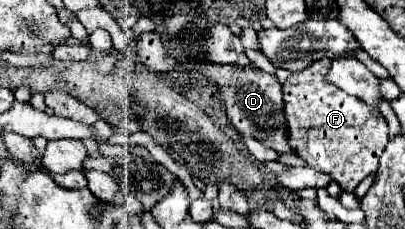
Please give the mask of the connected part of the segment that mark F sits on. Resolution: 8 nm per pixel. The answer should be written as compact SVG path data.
M320 58L316 64L310 64L308 70L292 74L282 84L288 134L292 148L296 148L296 154L302 156L310 168L332 176L342 190L352 192L366 176L376 172L388 142L388 124L378 112L360 104L356 96L348 96L326 80L330 64L332 60Z

